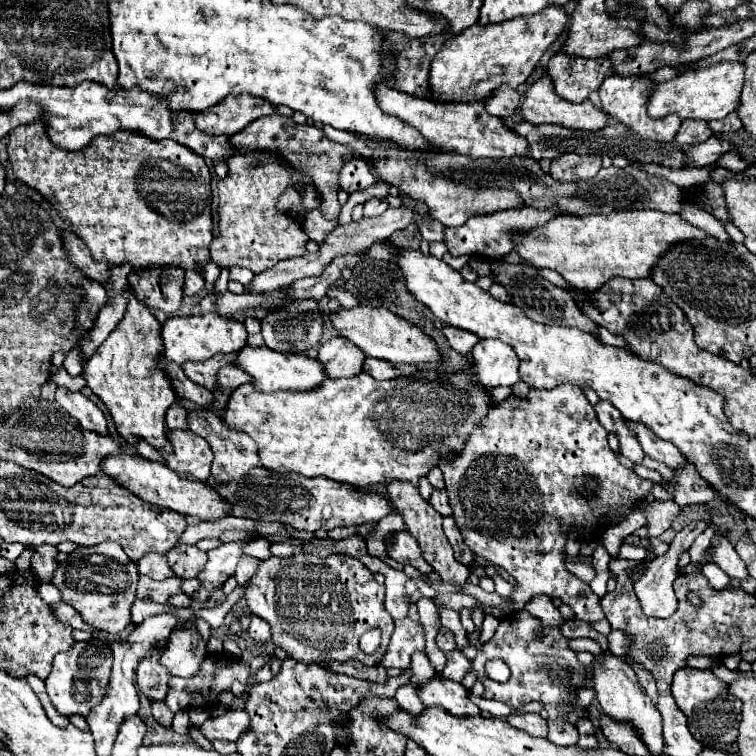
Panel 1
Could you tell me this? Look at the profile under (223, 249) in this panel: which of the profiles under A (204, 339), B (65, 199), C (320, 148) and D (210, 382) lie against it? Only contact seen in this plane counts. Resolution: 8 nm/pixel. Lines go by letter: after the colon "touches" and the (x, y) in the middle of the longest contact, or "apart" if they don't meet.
A: apart
B: touches (209, 245)
C: touches (263, 149)
D: apart

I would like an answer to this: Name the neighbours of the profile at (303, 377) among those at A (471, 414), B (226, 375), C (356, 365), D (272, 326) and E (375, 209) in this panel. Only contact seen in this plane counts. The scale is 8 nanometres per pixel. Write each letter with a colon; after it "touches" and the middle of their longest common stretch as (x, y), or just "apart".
A: touches (286, 390)
B: touches (244, 370)
C: touches (322, 364)
D: touches (286, 352)
E: apart

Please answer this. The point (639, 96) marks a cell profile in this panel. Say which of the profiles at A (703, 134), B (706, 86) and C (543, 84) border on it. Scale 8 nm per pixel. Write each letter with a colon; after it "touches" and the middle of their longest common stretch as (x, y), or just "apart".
A: touches (678, 129)
B: touches (663, 116)
C: touches (607, 114)

